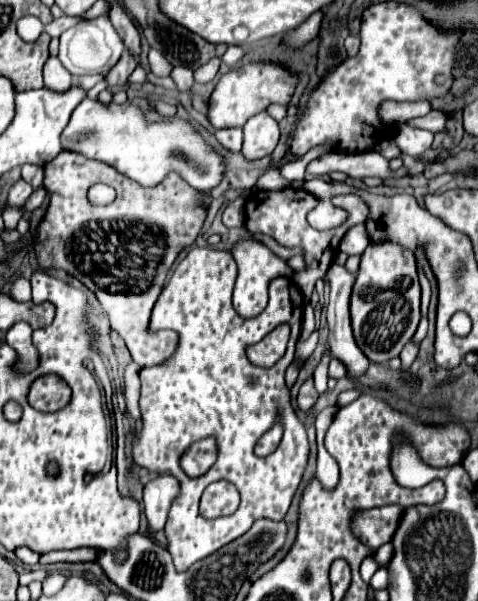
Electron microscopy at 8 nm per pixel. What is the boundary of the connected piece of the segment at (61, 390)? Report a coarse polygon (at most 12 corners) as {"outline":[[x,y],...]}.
{"outline":[[46,374],[32,382],[28,396],[38,404],[58,404],[70,396],[60,376]]}

